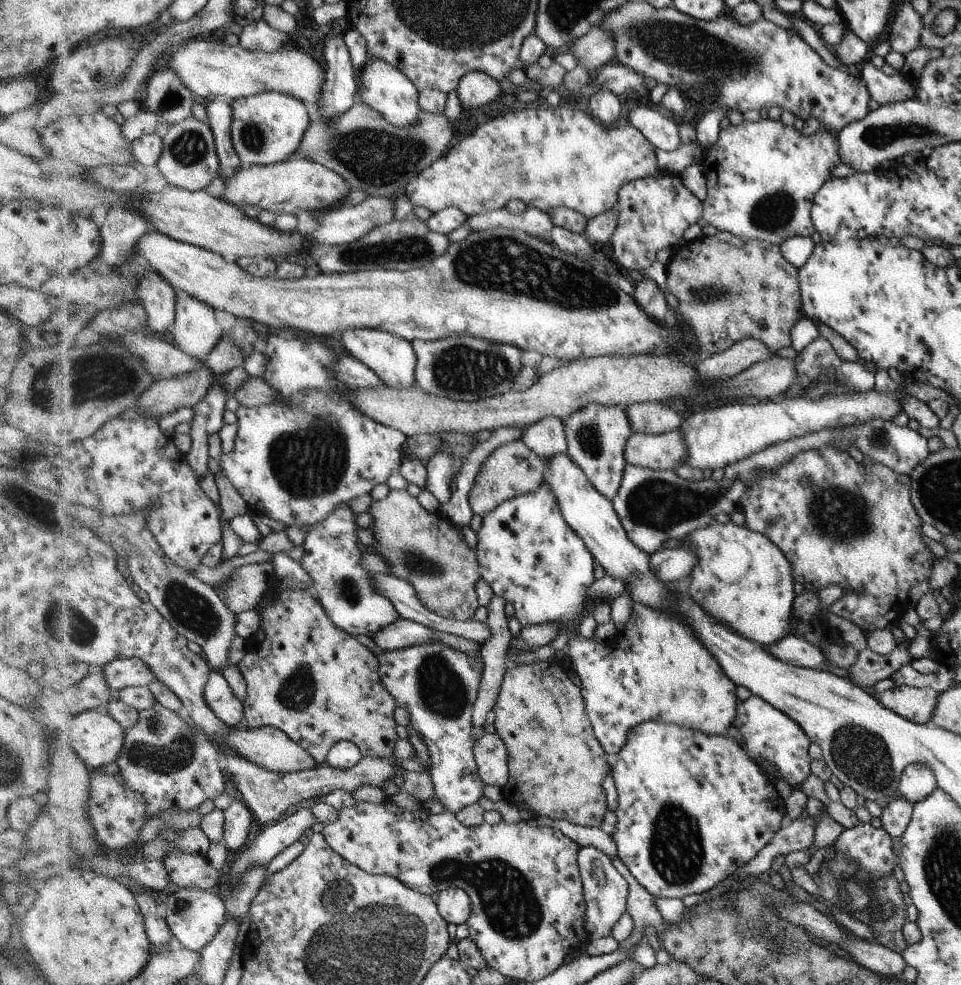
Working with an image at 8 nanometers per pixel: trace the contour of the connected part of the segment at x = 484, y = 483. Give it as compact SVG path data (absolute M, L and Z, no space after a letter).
M522 440L500 445L493 450L482 463L476 474L470 494L469 503L473 514L482 518L492 512L500 503L511 498L527 495L540 488L545 482L545 462L526 446Z

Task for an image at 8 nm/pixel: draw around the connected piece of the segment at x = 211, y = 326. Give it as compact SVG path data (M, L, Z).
M178 298L177 321L172 328L176 344L205 362L226 333L216 316L216 309L198 298Z

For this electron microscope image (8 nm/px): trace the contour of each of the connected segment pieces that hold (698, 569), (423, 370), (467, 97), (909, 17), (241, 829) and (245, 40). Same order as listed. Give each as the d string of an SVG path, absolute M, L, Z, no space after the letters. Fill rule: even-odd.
M732 521L706 525L703 529L695 530L689 534L689 542L693 544L699 560L691 570L692 582L688 593L709 615L722 620L733 631L762 644L765 648L792 634L793 626L800 624L800 618L792 612L793 566L776 543L767 535L756 533L748 526L739 526Z
M458 336L446 340L412 341L418 358L415 366L415 384L424 392L455 401L483 401L512 390L520 373L522 350L514 346L492 344L480 338Z
M472 71L462 78L456 89L462 108L478 108L490 104L500 95L500 83L492 75Z
M911 2L900 3L892 26L889 27L886 48L900 54L907 54L922 44L922 15L912 6Z
M244 800L232 803L226 810L226 834L225 846L232 854L240 853L242 848L248 844L254 828L253 810Z
M266 19L248 25L240 36L240 44L249 51L278 52L287 40L288 34L274 30Z

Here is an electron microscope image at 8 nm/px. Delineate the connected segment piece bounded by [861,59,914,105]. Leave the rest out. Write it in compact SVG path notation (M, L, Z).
M870 59L862 64L861 77L872 100L876 100L878 104L895 103L914 97L913 86L903 74L886 75L882 69L875 68Z

